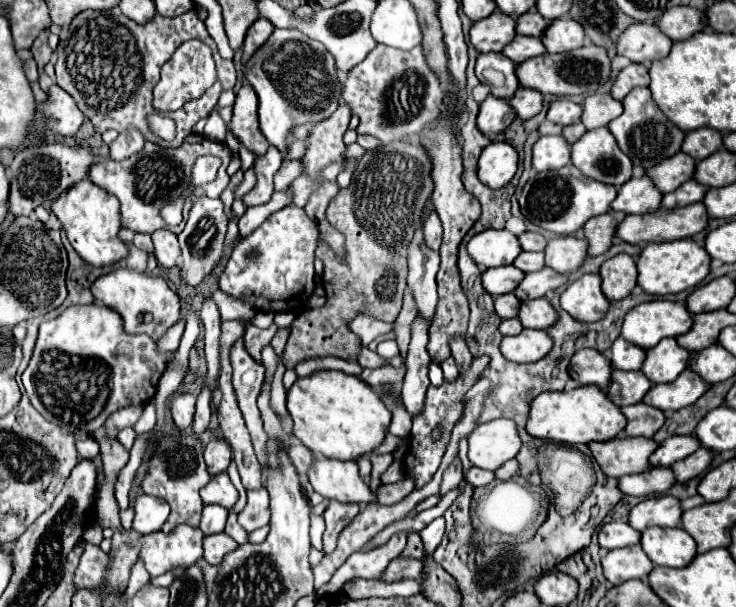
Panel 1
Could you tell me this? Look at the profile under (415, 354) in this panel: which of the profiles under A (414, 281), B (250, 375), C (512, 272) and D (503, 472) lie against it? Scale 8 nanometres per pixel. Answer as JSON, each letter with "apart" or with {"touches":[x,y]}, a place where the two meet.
{"A":{"touches":[423,319]},"B":"apart","C":"apart","D":"apart"}

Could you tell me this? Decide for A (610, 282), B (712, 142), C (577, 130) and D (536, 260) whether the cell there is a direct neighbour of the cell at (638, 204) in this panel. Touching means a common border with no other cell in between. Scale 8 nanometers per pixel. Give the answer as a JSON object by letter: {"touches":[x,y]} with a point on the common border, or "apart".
{"A":"apart","B":"apart","C":"apart","D":"apart"}

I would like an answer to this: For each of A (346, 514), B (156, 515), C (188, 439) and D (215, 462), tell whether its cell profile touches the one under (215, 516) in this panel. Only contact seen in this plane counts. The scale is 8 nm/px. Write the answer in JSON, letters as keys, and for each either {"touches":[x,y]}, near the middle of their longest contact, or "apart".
{"A":"apart","B":"apart","C":{"touches":[200,515]},"D":"apart"}

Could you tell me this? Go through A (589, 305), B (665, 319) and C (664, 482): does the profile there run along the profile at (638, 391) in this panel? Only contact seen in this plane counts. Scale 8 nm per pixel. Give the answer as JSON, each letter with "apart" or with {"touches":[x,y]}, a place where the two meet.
{"A":"apart","B":"apart","C":"apart"}

